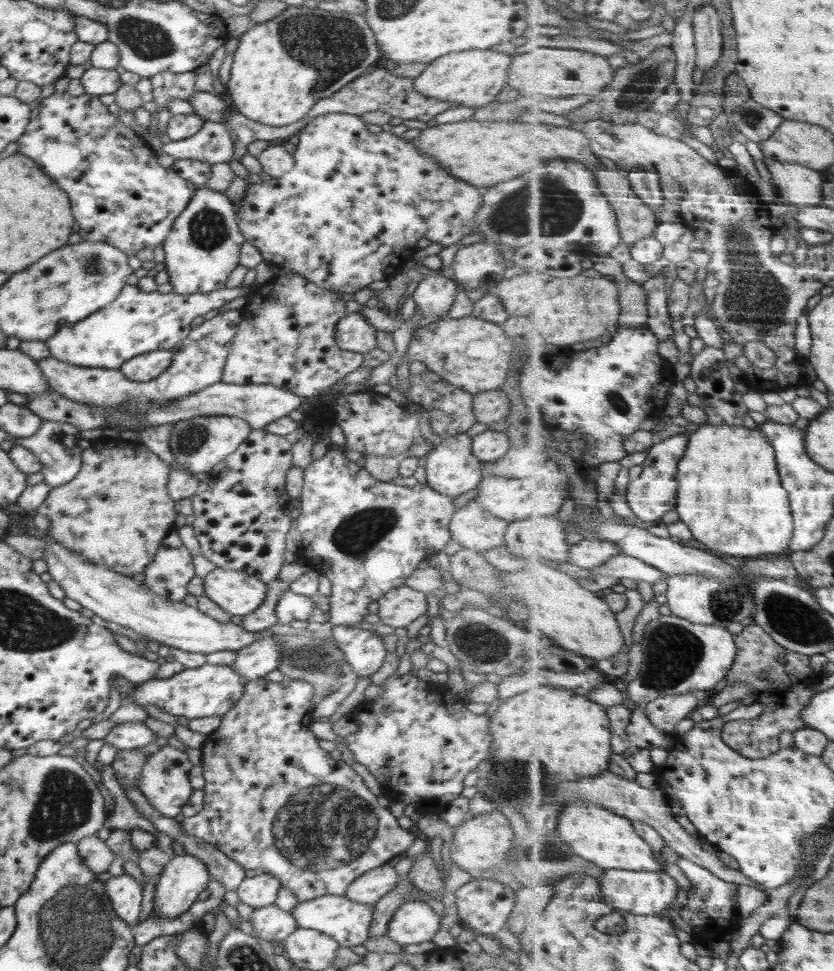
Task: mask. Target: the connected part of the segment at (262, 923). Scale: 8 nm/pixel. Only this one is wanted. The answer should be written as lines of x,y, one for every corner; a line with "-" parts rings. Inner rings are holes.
277,905
262,906
252,912
251,923
256,938
271,941
277,945
298,930
298,921
294,920
290,911
284,911

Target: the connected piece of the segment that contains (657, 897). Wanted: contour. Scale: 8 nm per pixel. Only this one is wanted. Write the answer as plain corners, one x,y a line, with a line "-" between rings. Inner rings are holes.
606,869
606,874
601,879
604,895
607,902
617,909
639,915
658,915
675,908
675,903
680,896
680,884
676,878
662,871
637,871
620,869

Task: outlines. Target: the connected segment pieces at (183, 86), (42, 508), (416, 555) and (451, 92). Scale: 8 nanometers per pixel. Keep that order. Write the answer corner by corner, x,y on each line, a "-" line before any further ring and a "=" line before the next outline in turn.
162,71
150,77
149,79
151,81
153,93
152,100
159,105
158,110
160,111
163,108
168,109
168,101
170,101
172,97
180,98
185,101
188,101
188,99
192,98
192,95
194,95
195,78
196,76
194,74
194,71
187,73
174,73
170,71
=
104,436
98,439
92,439
90,442
90,447
84,449
82,452
82,466
80,466
80,472
76,474
74,481
68,482
66,485
60,487
52,487
50,495
34,510
34,513
42,514
50,519
50,528
45,531
45,534
52,535
58,543
62,543
62,545
66,545
72,551
84,555
84,557
88,558
88,561
92,561
96,565
104,565
104,567
108,567
110,570
130,577
137,572
144,572
144,567
152,561
152,557
156,554
158,547
162,545
163,538
171,529
175,528
174,522
179,513
174,509
175,500
168,495
167,488
169,482
168,474
170,474
172,466
164,463
164,461
141,442
122,441
120,438
=
328,446
326,453
320,459
314,459
308,468
304,469
303,490
301,493
300,507
295,513
294,519
297,529
300,531
302,544
297,548
297,554
300,559
310,566
312,571
316,571
322,576
326,576
331,582
330,600
330,622
335,625
343,624
356,625
358,622
364,620
364,616
368,613
368,604
378,600
384,596
388,590
404,585
404,579
408,578
414,570
418,569
418,564
421,560
427,559
432,554
438,554
444,550
444,546
450,542
449,524
452,520
453,514
456,512
454,505
454,497
439,494
427,484
416,484
413,488
406,486
396,486
391,482
380,482
374,478
364,467
356,465
355,462
350,461
344,449
338,446
=
470,49
448,53
429,62
414,79
414,89
421,95
452,101
467,107
482,107
494,100
507,85
507,70
513,54
504,54
492,49

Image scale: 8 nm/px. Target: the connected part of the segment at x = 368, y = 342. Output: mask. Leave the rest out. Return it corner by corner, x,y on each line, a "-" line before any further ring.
358,311
338,321
335,338
339,348
364,355
377,348
376,332
376,327

